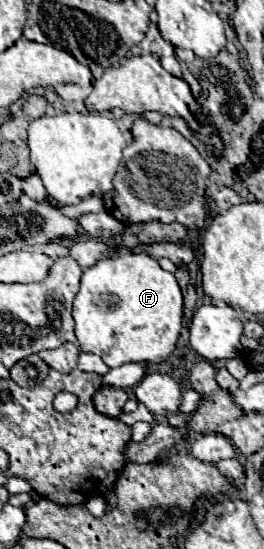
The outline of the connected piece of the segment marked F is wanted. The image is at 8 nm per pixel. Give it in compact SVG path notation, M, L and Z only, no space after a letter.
M121 252L113 258L103 258L91 268L83 270L81 290L73 300L75 336L81 352L91 352L103 358L109 368L123 366L127 362L145 360L149 364L163 362L175 350L175 342L183 328L183 296L181 288L171 272L165 272L149 254Z

